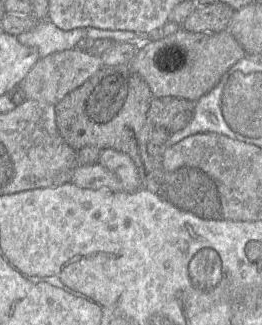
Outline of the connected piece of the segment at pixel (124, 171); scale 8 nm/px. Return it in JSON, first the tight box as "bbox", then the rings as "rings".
{"bbox":[98,149,143,192],"rings":[[[103,149],[98,164],[118,177],[124,192],[134,192],[143,188],[138,169],[128,154],[115,149]]]}

